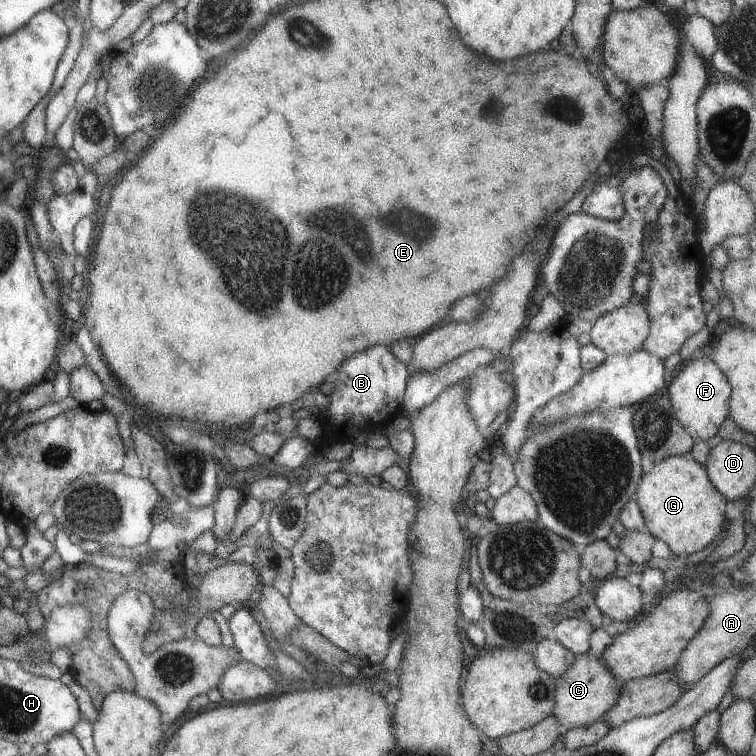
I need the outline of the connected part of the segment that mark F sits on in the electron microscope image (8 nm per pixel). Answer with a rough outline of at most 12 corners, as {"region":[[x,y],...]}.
{"region":[[713,360],[684,362],[667,384],[675,417],[714,443],[731,386]]}

